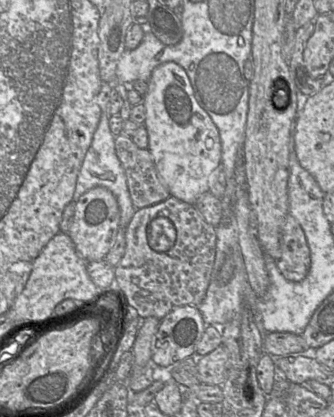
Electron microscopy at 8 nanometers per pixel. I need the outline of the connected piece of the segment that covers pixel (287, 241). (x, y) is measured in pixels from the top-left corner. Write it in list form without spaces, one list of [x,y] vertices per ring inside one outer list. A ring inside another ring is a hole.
[[[287,215],[281,231],[277,268],[291,282],[300,282],[310,269],[310,250],[305,233],[298,221]]]

